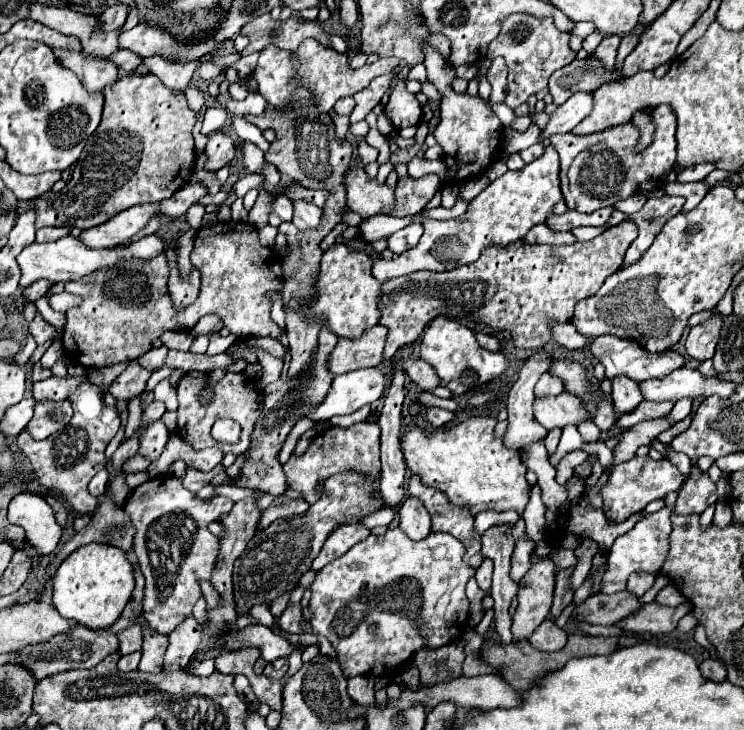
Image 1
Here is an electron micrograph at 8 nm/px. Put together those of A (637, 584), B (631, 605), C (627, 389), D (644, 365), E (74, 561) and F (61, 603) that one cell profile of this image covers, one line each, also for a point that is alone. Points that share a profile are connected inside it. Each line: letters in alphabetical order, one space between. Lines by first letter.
A
B
C
D
E F

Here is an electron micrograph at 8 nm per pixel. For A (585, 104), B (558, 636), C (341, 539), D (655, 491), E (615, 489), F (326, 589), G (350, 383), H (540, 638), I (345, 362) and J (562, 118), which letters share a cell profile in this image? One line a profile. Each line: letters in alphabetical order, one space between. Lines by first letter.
A J
B H
C
D E
F
G
I

